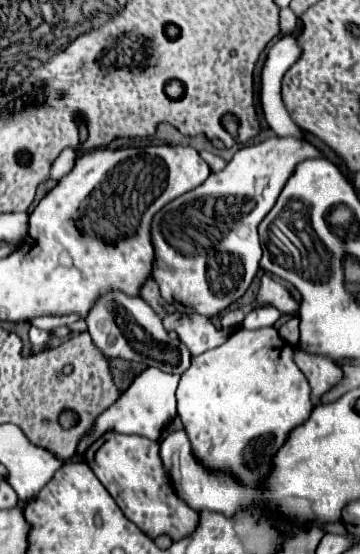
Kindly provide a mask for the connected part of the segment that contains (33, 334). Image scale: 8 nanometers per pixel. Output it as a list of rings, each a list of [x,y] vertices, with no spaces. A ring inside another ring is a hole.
[[[30,327],[30,343],[32,343],[32,353],[42,351],[44,343],[48,341],[48,337],[50,337],[50,333],[48,333],[48,331],[42,331],[42,329],[38,329],[38,327]]]

